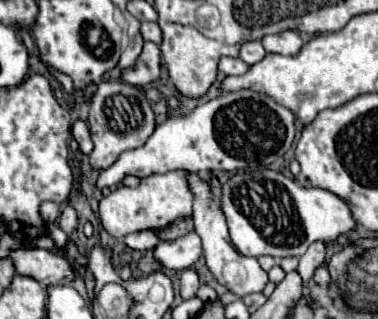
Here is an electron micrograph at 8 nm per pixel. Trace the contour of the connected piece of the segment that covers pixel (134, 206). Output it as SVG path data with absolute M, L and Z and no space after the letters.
M169 171L163 175L149 175L143 177L137 187L119 187L99 203L101 225L113 237L125 237L127 233L137 231L161 231L169 227L173 221L185 219L191 215L193 197L189 195L187 187L187 173L183 171Z

